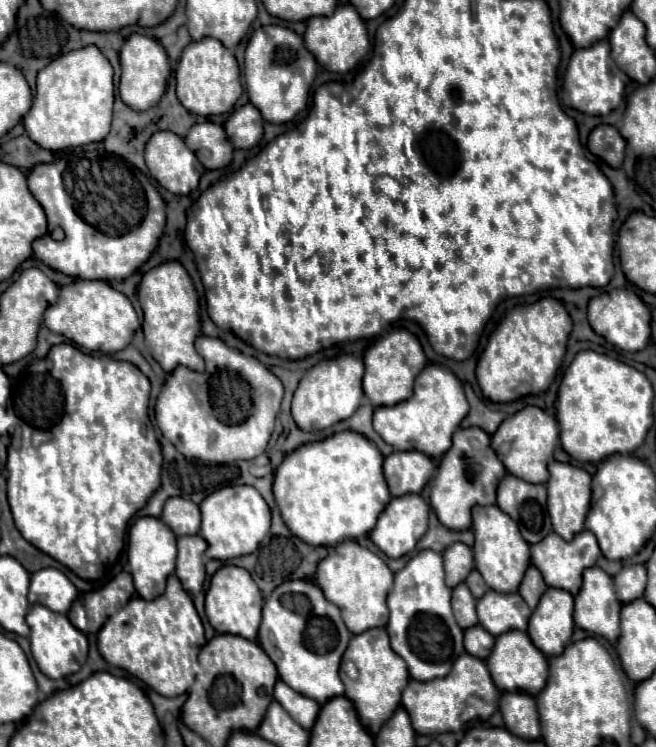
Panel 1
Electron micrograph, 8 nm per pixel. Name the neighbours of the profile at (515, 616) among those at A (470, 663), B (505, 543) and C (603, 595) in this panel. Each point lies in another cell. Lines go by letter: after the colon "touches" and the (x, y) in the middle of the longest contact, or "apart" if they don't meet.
A: apart
B: touches (502, 591)
C: apart

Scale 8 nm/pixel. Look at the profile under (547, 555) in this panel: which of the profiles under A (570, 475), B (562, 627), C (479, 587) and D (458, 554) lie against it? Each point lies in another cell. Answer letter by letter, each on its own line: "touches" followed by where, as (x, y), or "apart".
A: touches (566, 539)
B: touches (561, 589)
C: apart
D: apart

